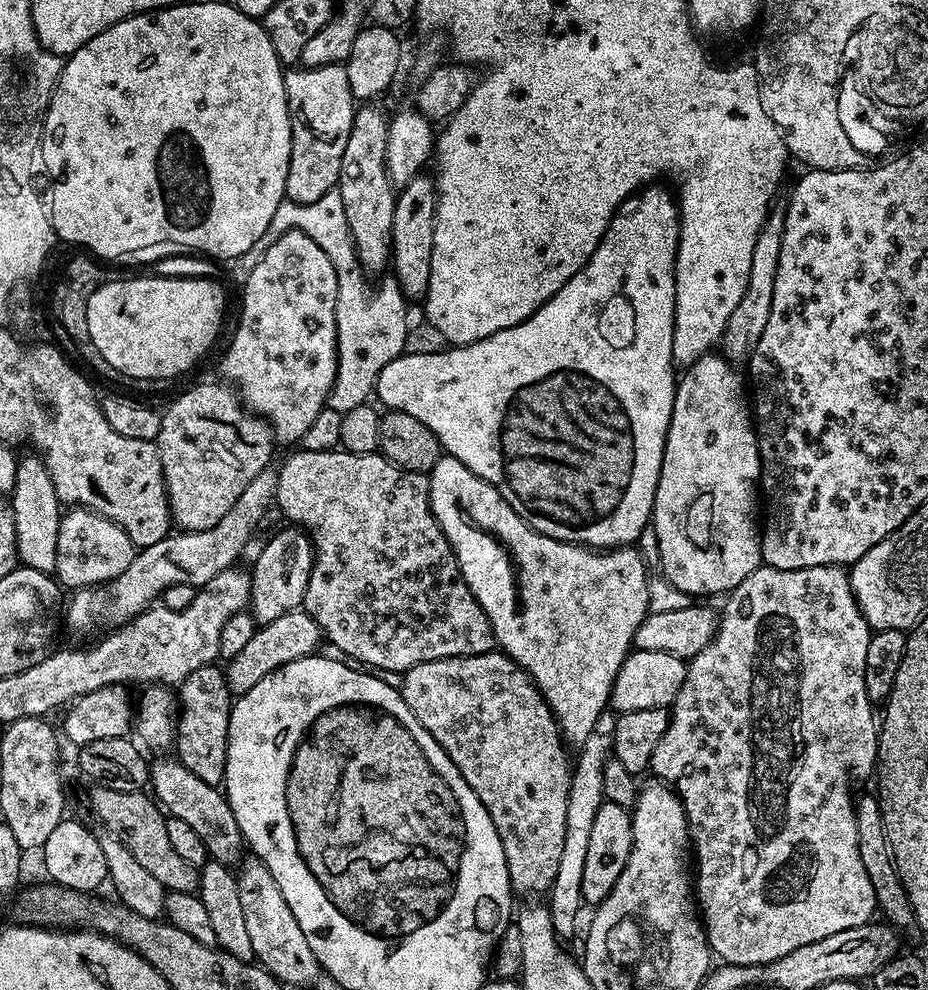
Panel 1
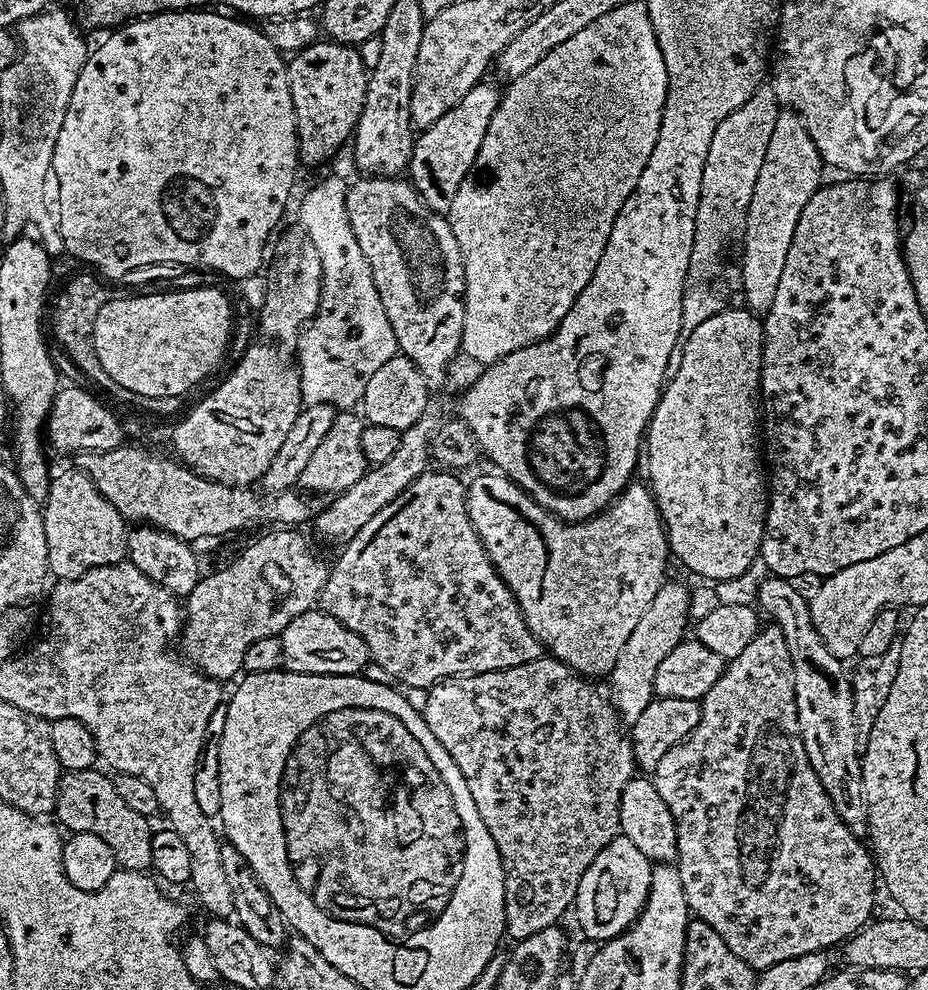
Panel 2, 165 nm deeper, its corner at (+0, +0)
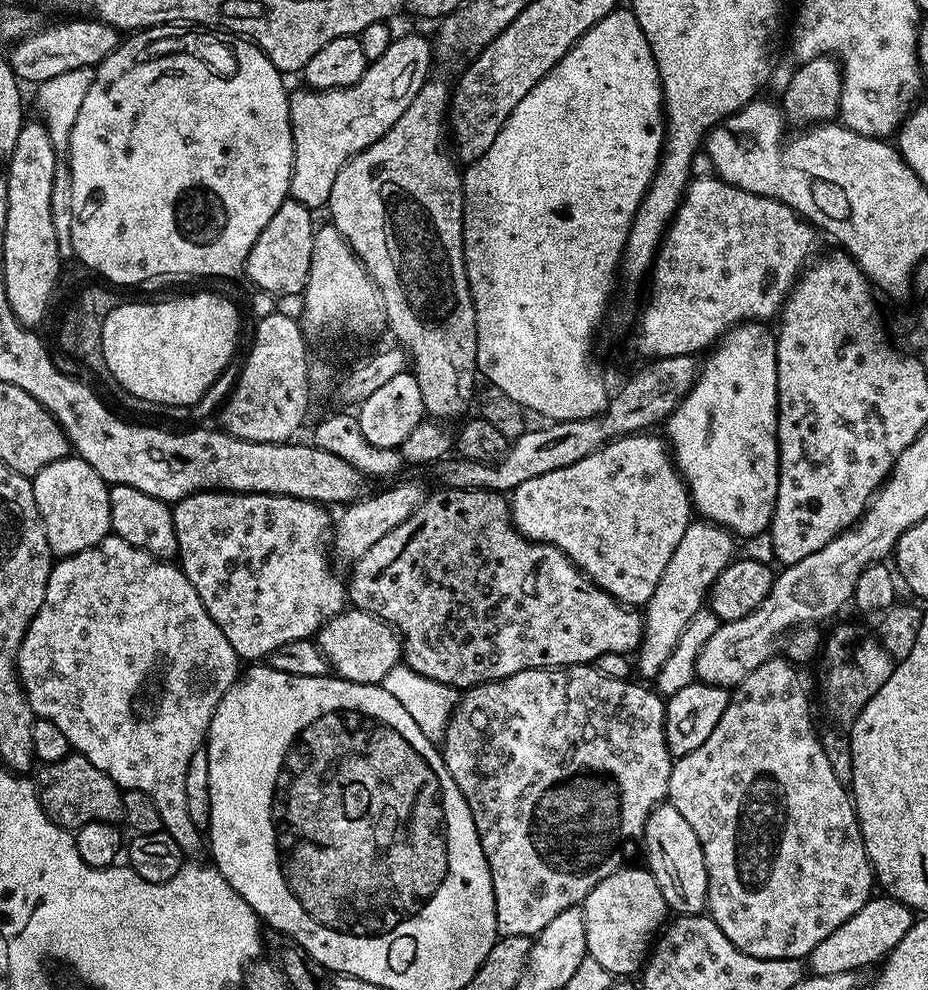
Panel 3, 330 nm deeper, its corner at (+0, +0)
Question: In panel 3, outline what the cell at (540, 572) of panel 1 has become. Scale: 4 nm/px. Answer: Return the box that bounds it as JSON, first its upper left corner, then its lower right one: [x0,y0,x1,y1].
[510,434,694,606]

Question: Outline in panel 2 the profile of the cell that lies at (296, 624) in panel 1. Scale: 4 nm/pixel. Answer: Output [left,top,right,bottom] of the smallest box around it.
[279,606,370,676]

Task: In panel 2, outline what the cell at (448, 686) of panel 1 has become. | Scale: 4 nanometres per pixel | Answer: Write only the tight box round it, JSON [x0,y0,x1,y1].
[422,654,638,942]

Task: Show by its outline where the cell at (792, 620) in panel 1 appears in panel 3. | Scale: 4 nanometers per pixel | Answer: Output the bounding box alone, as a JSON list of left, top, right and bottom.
[666,658,874,961]

